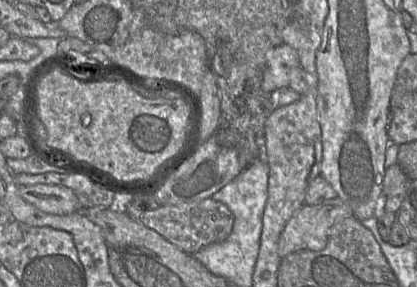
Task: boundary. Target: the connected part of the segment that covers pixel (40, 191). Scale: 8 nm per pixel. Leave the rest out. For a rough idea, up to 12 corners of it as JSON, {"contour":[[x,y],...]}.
{"contour":[[18,185],[19,195],[44,213],[80,210],[61,185]]}

